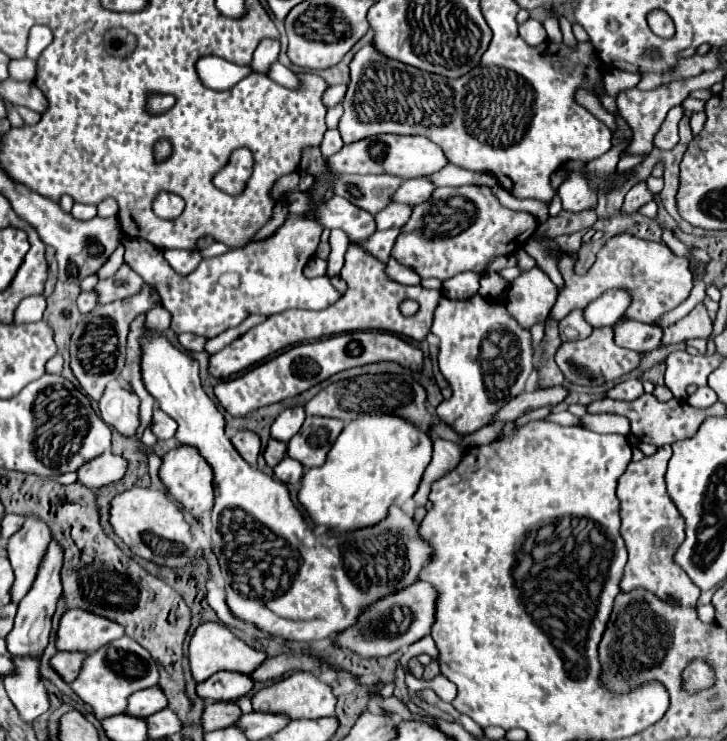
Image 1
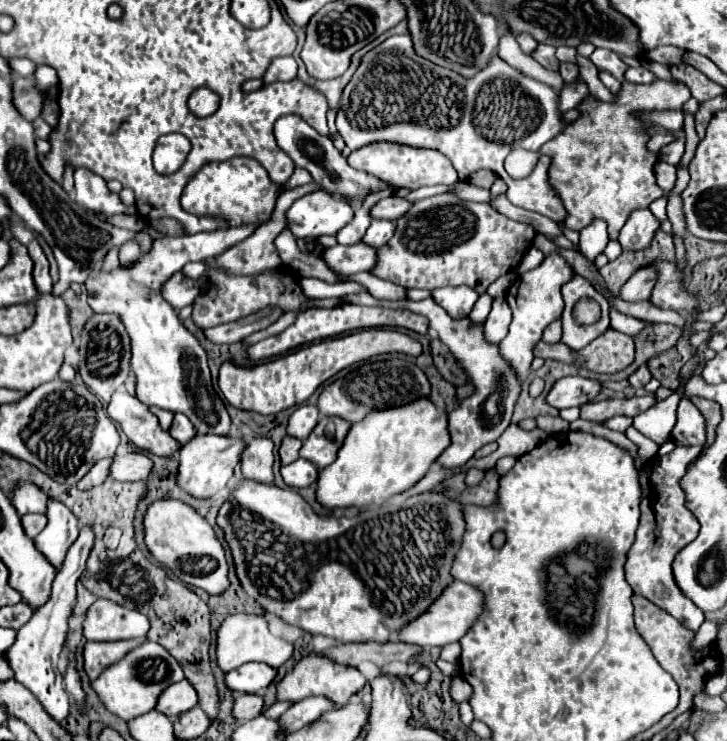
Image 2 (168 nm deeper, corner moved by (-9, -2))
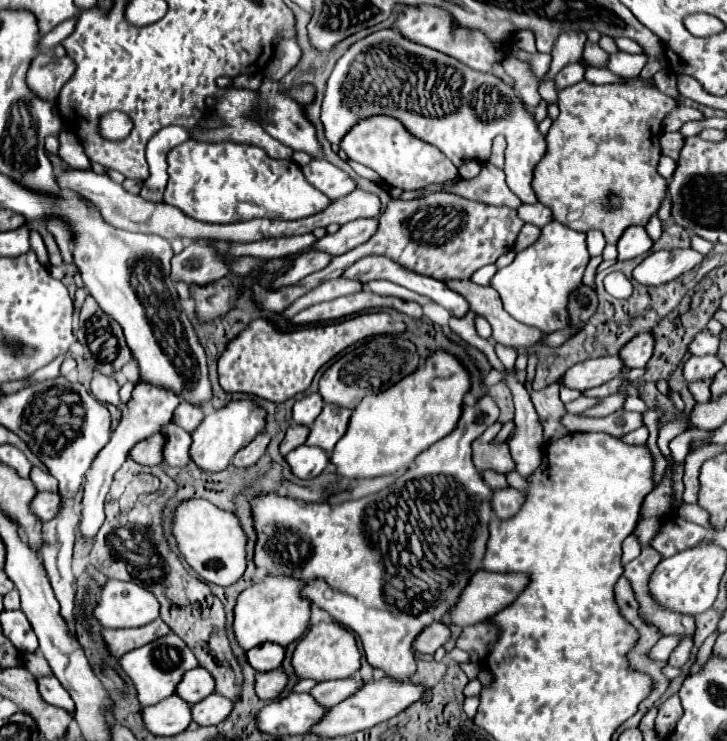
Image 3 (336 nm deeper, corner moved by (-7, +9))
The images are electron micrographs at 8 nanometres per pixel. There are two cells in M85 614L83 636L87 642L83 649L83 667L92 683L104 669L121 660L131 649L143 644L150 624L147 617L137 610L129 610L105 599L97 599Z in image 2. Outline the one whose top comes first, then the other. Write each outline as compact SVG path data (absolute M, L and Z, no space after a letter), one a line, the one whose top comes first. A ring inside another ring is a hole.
M97 599L85 614L83 636L90 642L144 640L150 628L146 616L110 600Z
M87 641L83 649L83 667L89 682L92 683L93 680L96 680L104 669L121 660L131 649L136 648L139 644L143 644L143 641Z

